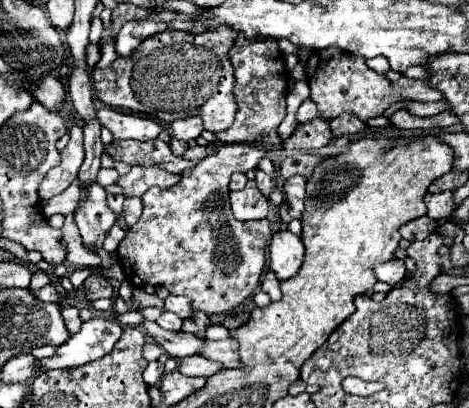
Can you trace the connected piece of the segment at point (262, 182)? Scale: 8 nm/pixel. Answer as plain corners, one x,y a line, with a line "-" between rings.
256,169
256,185
264,193
264,197
270,197
270,193
276,189
276,183
272,181
272,177
260,169

